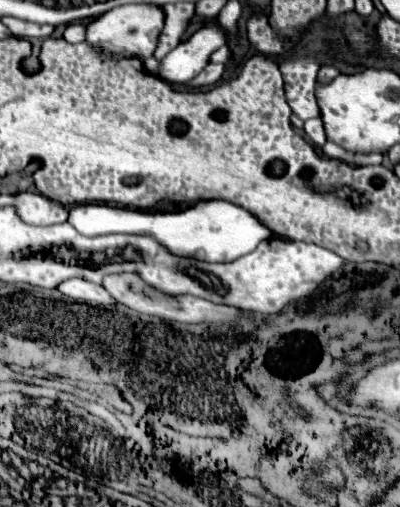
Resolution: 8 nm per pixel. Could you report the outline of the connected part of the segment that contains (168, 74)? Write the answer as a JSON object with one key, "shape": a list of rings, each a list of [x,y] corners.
{"shape":[[[212,21],[206,22],[159,62],[159,76],[171,84],[187,84],[209,64],[211,52],[225,42],[225,31]]]}

